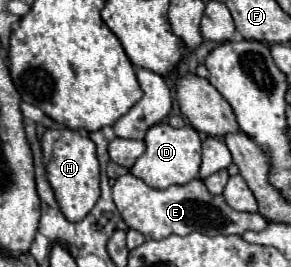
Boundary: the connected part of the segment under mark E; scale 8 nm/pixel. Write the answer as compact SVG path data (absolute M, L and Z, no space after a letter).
M126 174L116 180L112 188L112 198L128 228L142 232L146 238L166 238L170 234L186 236L190 232L200 232L206 236L230 236L244 234L246 230L264 230L268 226L268 222L258 212L238 212L232 206L228 206L224 196L210 194L200 178L190 180L182 186L156 190L150 188L144 180Z

